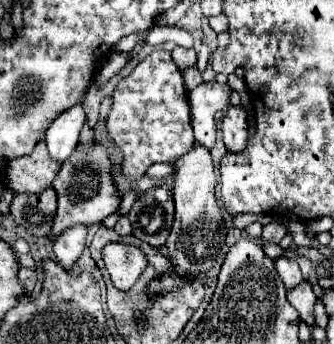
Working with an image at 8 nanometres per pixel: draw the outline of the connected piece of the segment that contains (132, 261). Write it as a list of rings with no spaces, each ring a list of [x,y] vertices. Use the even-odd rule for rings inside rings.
[[[110,242],[102,250],[102,260],[110,280],[120,290],[130,290],[146,268],[146,256],[138,246],[124,242]]]

